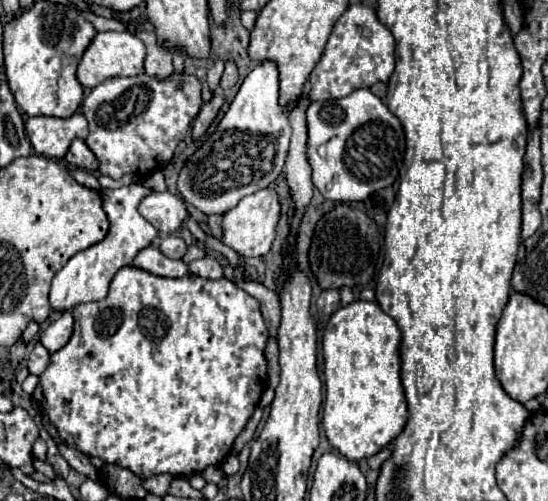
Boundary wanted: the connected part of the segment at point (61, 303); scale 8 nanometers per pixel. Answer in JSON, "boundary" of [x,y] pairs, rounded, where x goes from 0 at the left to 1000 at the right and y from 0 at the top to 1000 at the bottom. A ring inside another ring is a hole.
{"boundary":[[[243,363],[243,367],[221,371],[214,379],[184,379],[188,419],[199,435],[199,463],[181,487],[170,487],[159,499],[141,503],[119,527],[119,535],[100,547],[93,583],[89,583],[97,619],[133,619],[141,607],[195,595],[199,563],[206,559],[214,539],[221,539],[224,531],[235,531],[243,523],[243,515],[250,511],[250,503],[268,495],[279,483],[279,475],[286,471],[286,459],[250,419],[257,395],[265,395],[272,387],[279,387],[279,375],[268,375],[257,363]]]}

